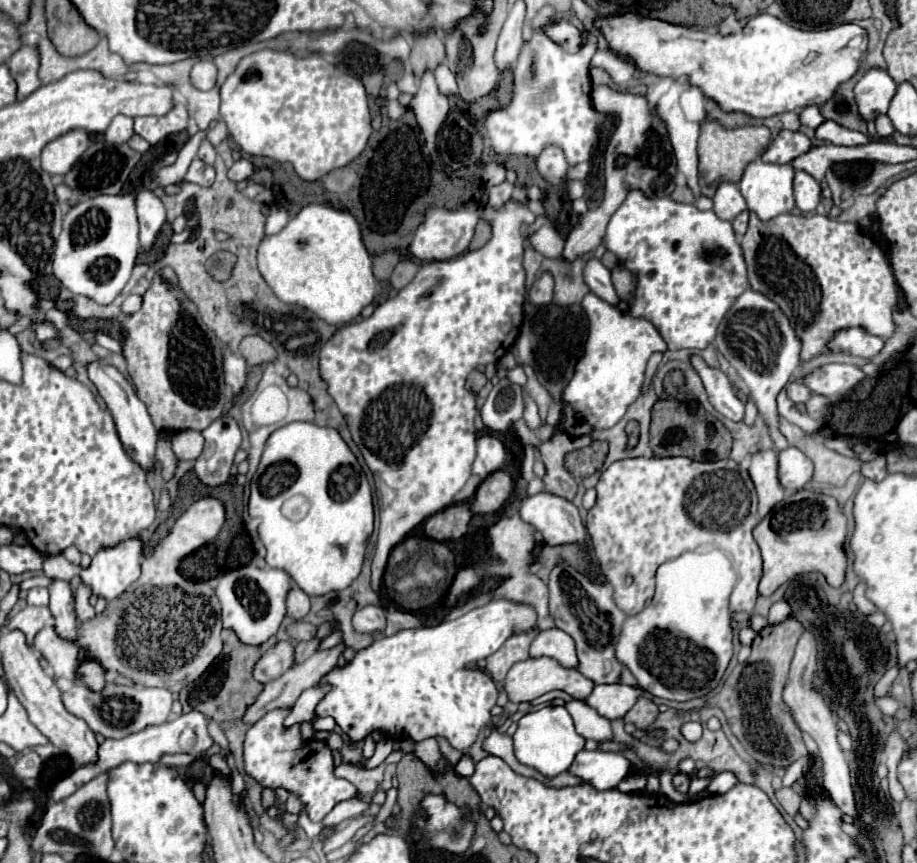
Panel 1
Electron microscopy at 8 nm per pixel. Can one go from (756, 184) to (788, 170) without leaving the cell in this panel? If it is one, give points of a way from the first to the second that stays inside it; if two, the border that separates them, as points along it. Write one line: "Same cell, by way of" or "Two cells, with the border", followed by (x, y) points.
Same cell, by way of (771, 174)

